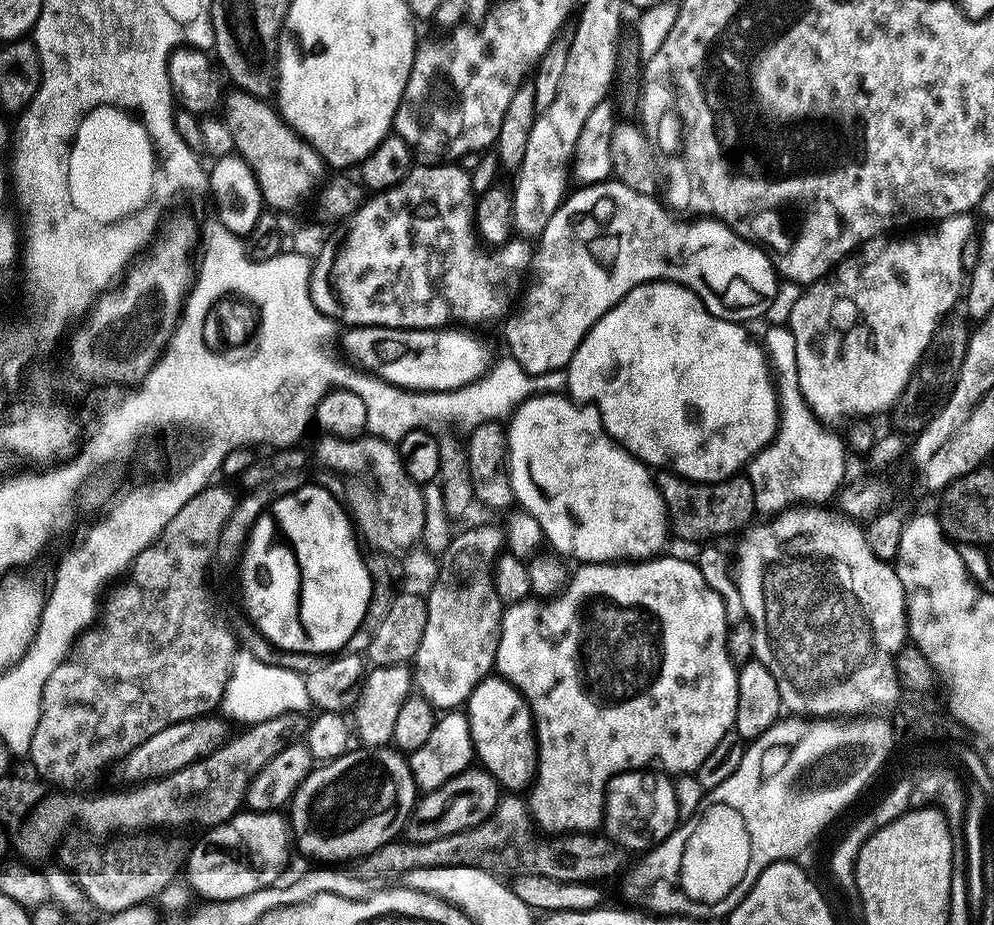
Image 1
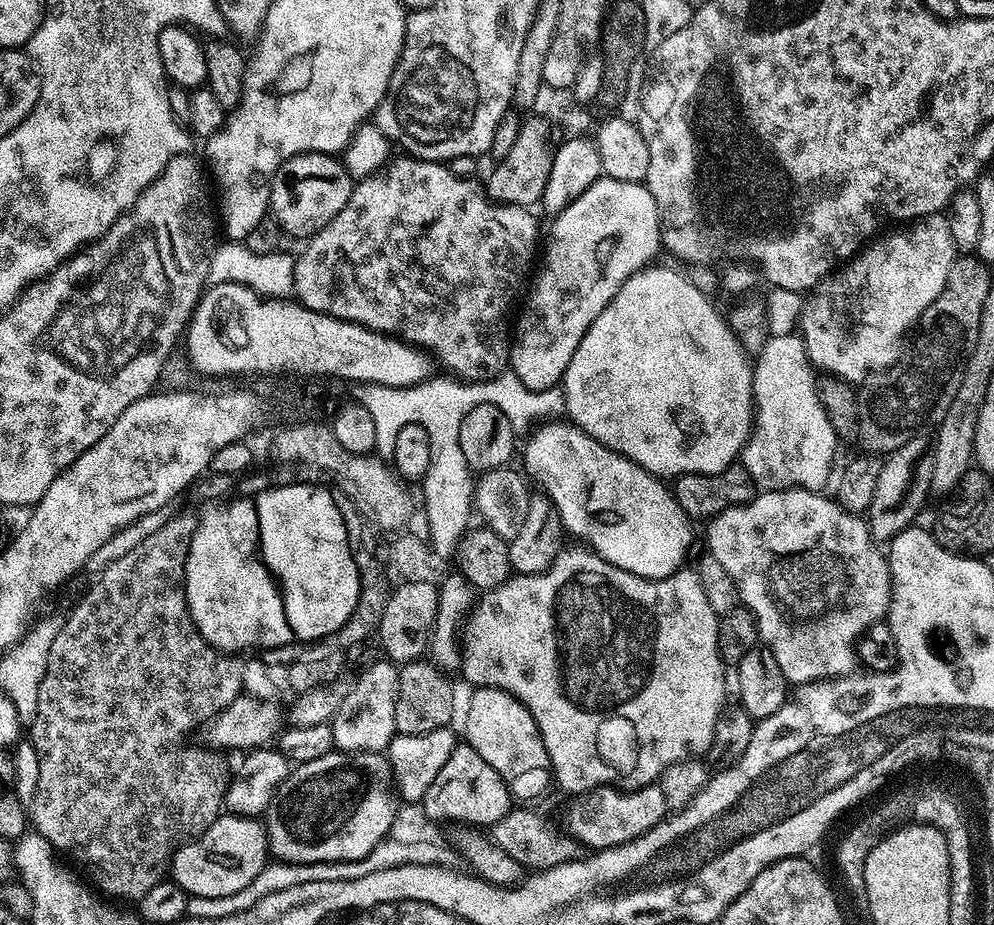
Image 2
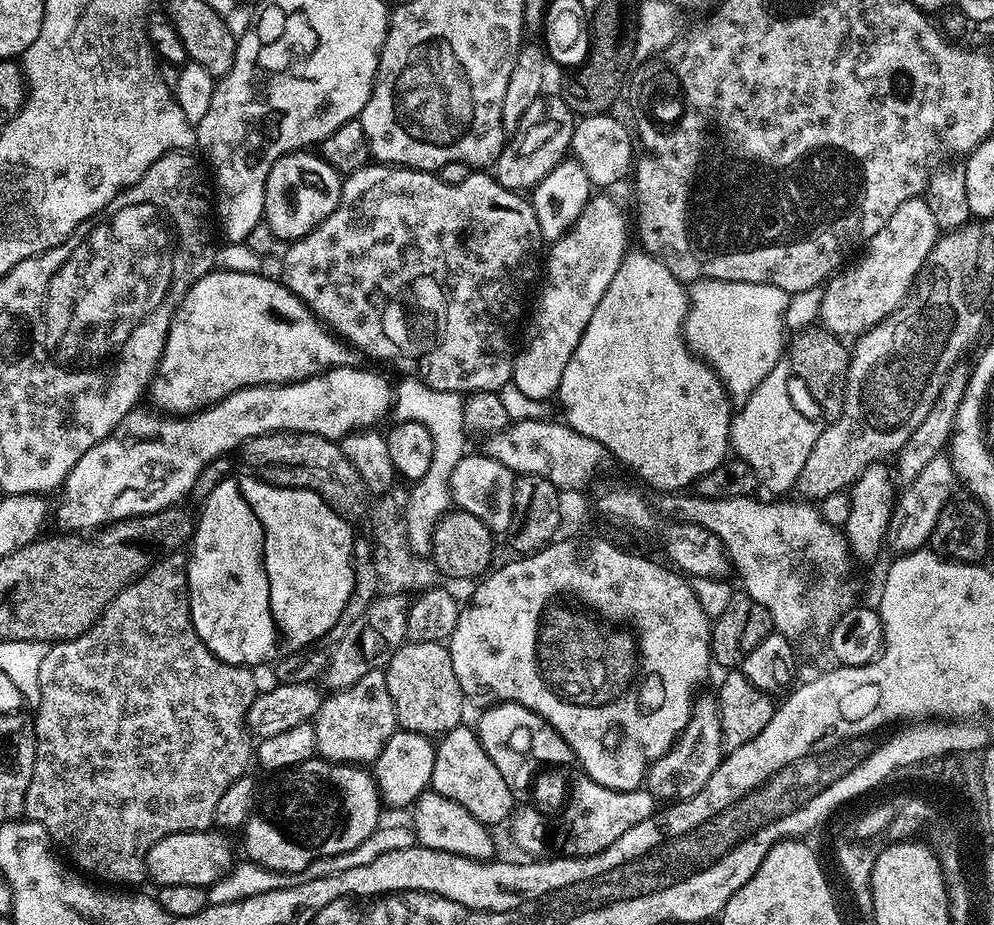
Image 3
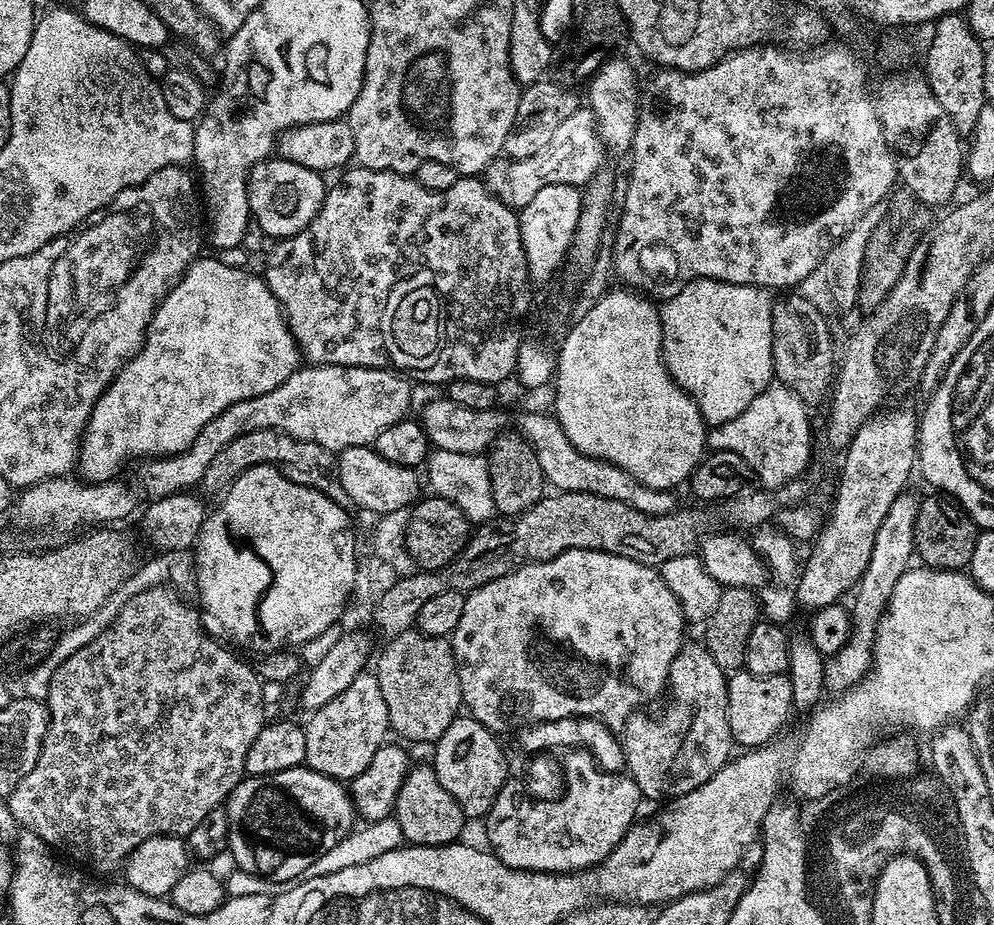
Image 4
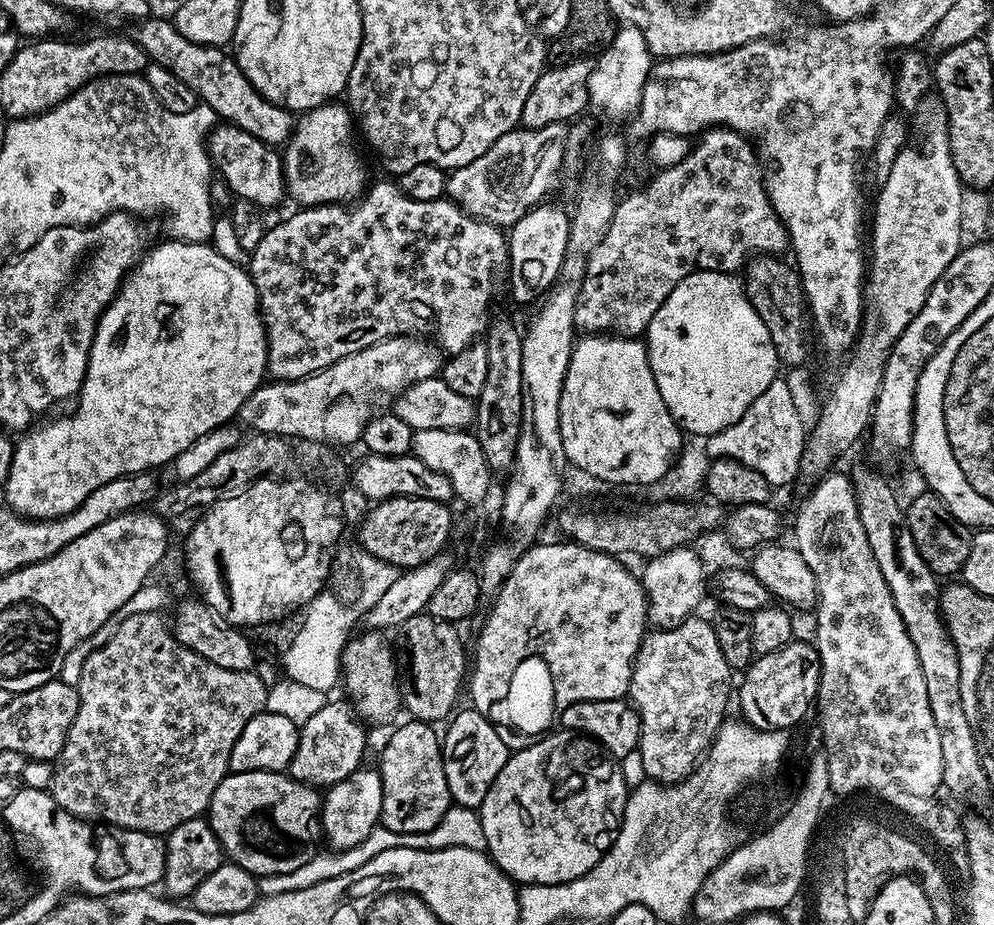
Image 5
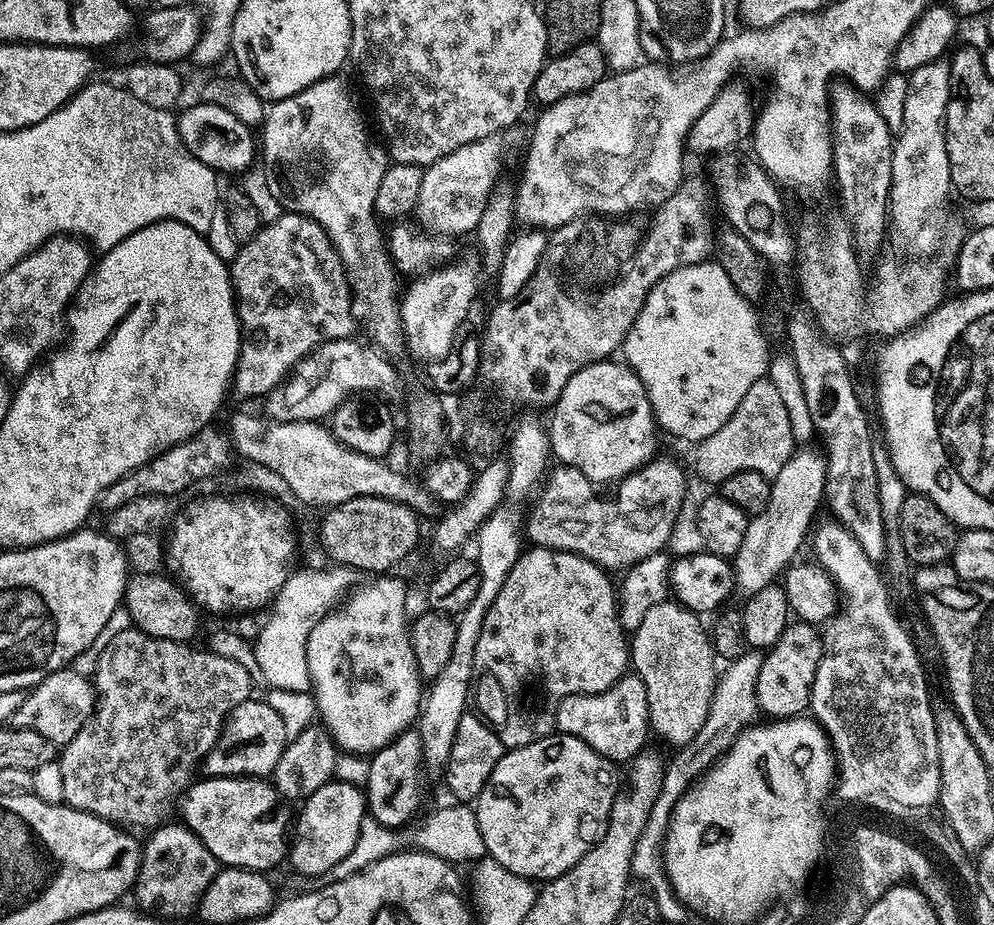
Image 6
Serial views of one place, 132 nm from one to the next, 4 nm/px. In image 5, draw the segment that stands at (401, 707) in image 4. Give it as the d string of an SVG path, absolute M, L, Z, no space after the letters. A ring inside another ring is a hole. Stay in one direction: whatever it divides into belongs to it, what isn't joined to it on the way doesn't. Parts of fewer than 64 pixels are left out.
M427 611L408 618L398 627L400 648L408 659L408 672L412 675L406 680L407 686L400 689L400 702L403 711L408 711L407 715L411 719L444 722L453 715L460 688L462 692L466 684L466 660L464 664L464 644L460 641L460 630L449 620L434 618Z

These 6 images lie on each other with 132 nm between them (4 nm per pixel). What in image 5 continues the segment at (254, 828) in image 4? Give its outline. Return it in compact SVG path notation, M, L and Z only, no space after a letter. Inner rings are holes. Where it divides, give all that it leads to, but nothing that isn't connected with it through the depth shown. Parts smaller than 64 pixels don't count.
M287 771L232 772L214 790L206 819L231 863L257 878L290 874L318 855L321 803L321 793L313 785L292 779Z

